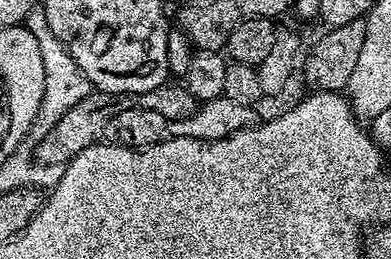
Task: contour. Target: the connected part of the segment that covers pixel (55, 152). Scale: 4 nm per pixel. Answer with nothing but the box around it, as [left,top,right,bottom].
[33,85,193,167]

